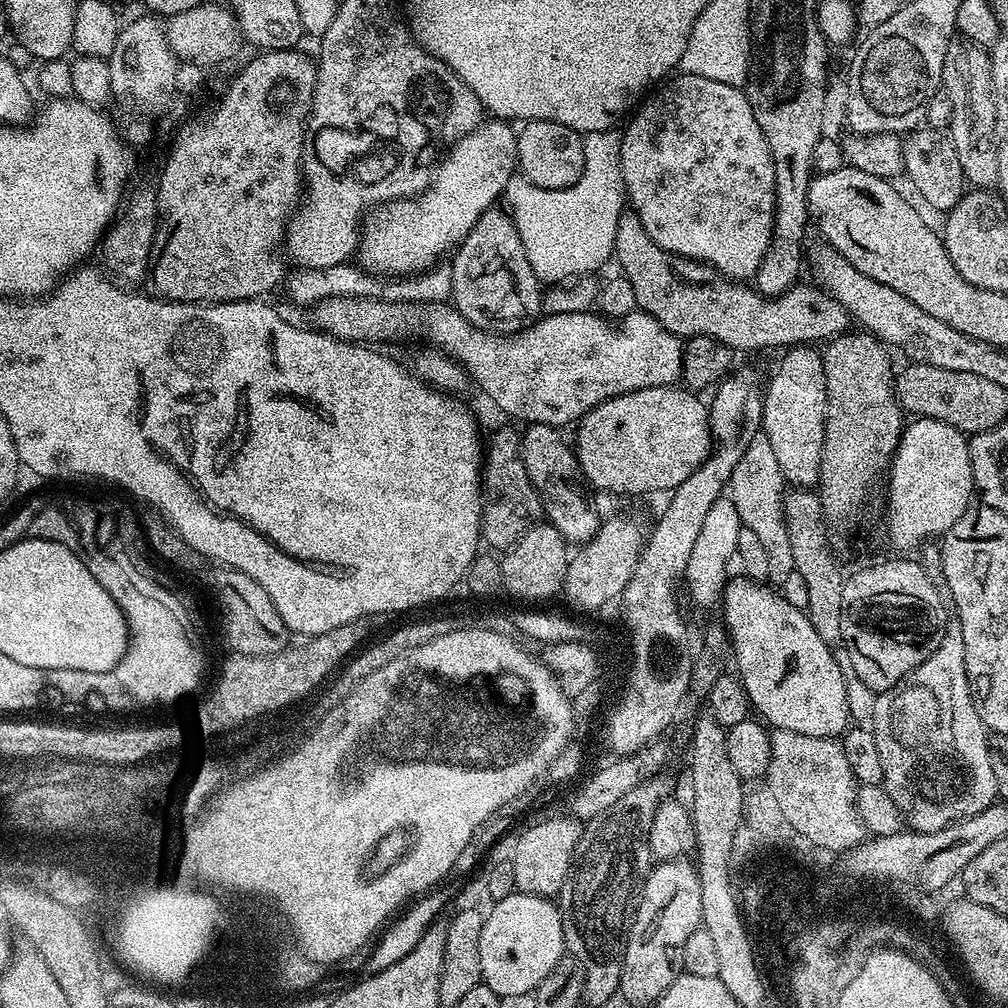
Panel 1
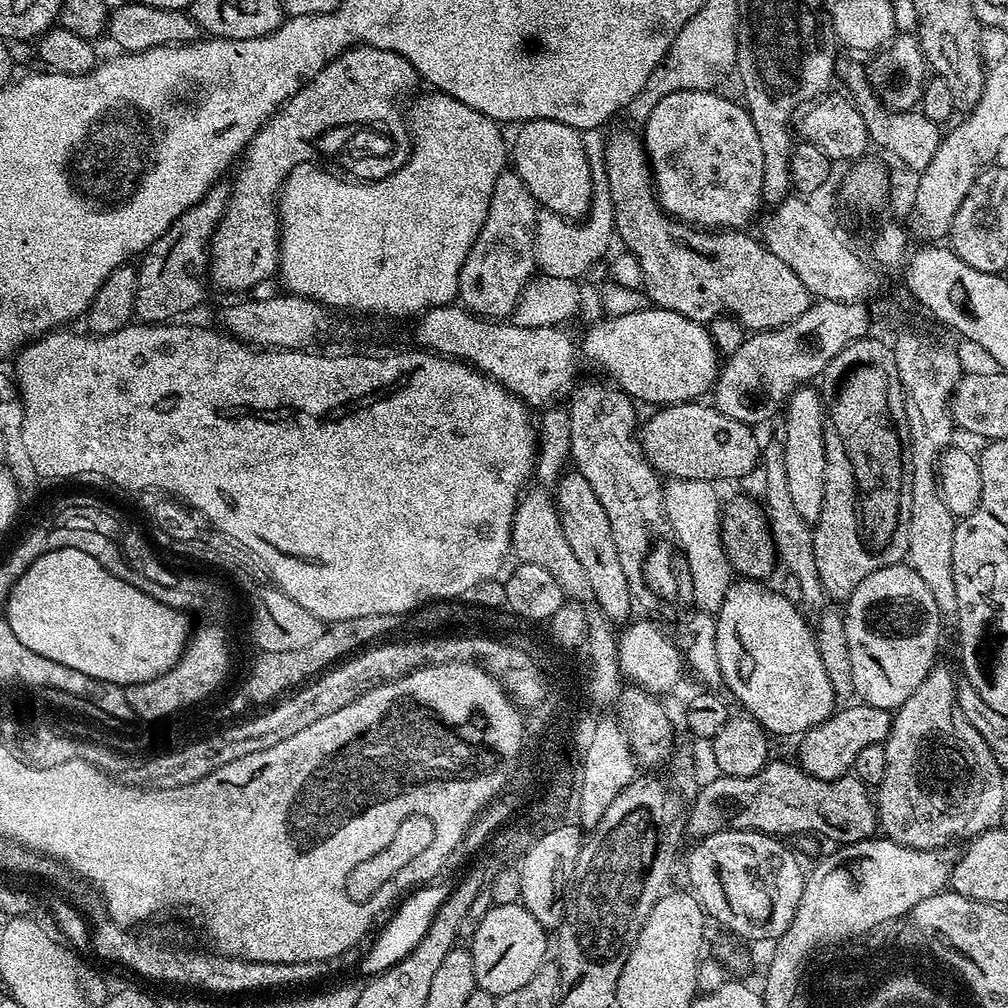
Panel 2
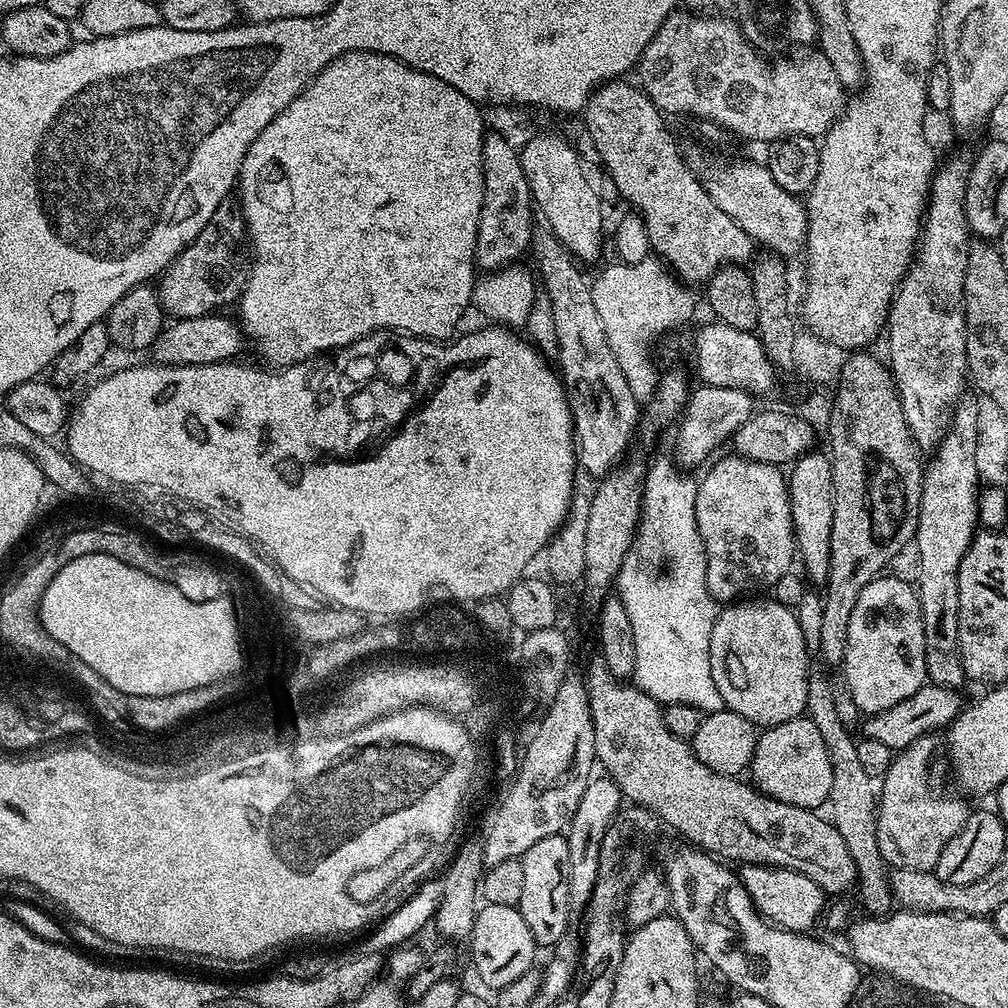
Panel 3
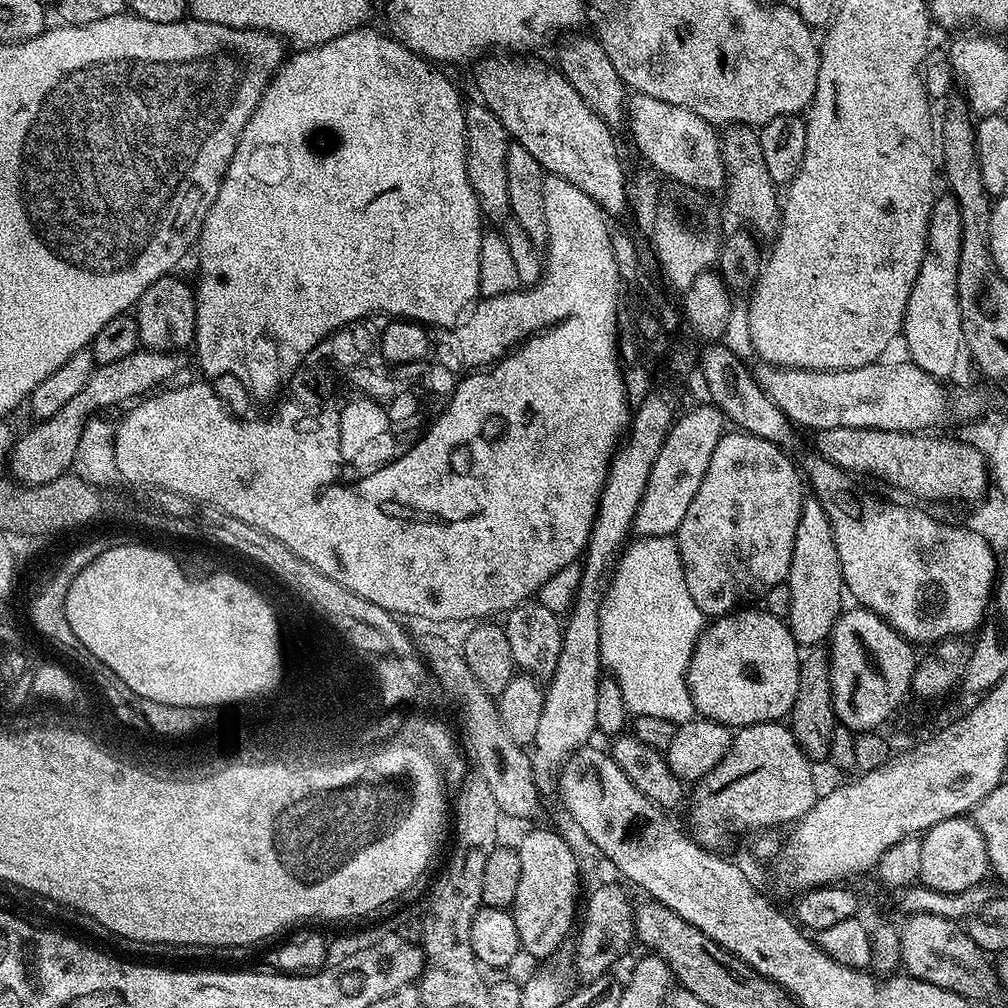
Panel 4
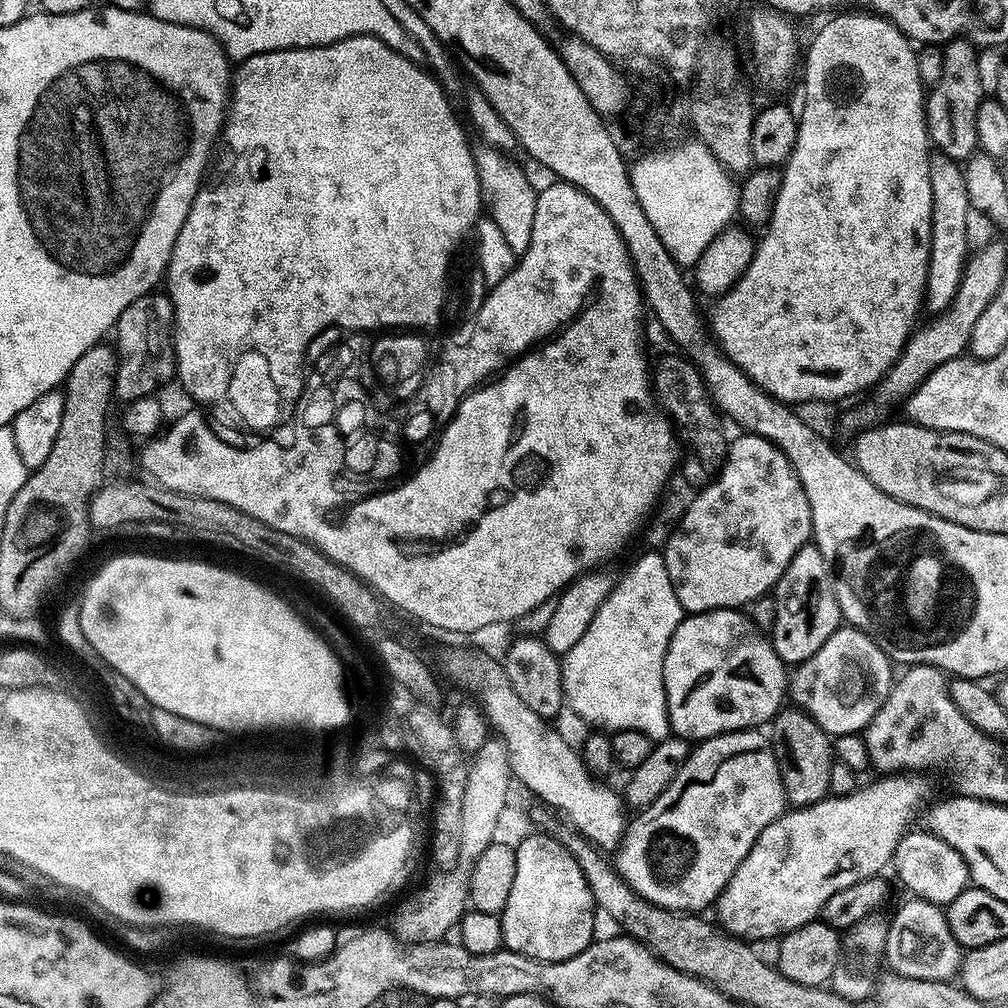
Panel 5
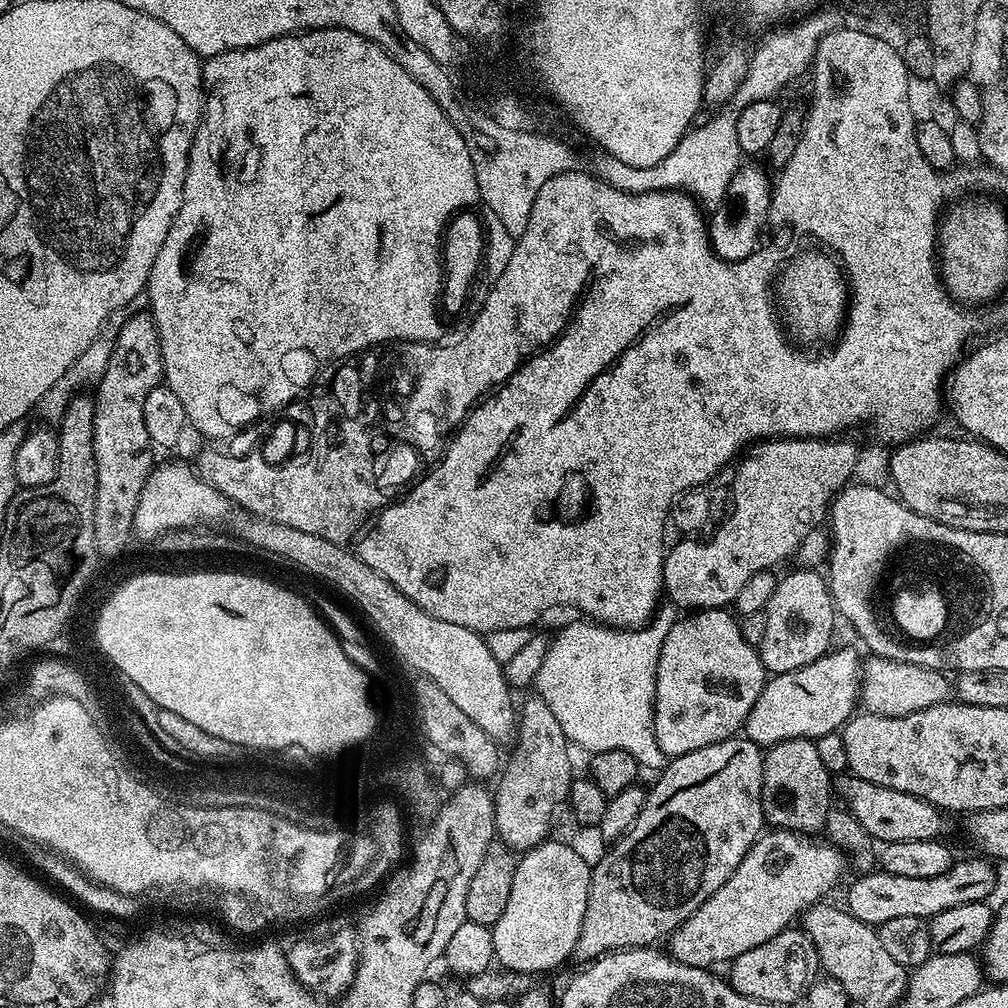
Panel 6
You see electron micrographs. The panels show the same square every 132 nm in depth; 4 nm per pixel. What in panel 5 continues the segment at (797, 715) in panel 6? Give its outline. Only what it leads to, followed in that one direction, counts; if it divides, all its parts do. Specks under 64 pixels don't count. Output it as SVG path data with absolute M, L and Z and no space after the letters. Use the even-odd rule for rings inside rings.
M841 626L834 634L830 634L830 638L826 638L826 642L822 642L822 646L818 646L810 659L795 665L790 676L790 700L795 707L810 714L822 726L822 730L833 738L851 732L863 733L870 718L878 714L882 702L886 702L890 694L894 683L892 668L894 669L893 661L888 659L886 653L867 634L851 626Z

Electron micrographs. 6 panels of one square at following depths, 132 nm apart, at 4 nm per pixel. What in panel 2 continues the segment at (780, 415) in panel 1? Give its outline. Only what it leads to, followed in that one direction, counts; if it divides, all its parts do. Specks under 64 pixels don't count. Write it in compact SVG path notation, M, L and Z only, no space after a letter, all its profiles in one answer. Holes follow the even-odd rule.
M800 386L789 395L786 403L782 408L782 416L784 412L784 433L782 439L784 441L784 457L786 458L786 482L790 486L790 495L794 498L794 507L798 509L798 514L802 514L802 518L806 518L810 522L814 522L818 518L818 514L822 514L822 494L826 486L826 446L824 445L824 401L821 393L812 389L812 386Z

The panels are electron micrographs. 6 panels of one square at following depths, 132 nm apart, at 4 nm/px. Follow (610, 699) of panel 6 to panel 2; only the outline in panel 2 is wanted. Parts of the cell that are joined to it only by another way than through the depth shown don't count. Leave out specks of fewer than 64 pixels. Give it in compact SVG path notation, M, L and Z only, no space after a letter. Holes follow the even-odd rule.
M669 479L663 485L664 513L670 522L672 531L676 534L676 543L680 545L681 552L684 553L690 578L692 579L692 594L695 607L701 608L704 612L713 614L719 612L722 602L726 598L726 590L731 586L734 573L729 564L722 538L720 537L720 513L722 511L722 499L716 493L717 485L710 480L673 480Z

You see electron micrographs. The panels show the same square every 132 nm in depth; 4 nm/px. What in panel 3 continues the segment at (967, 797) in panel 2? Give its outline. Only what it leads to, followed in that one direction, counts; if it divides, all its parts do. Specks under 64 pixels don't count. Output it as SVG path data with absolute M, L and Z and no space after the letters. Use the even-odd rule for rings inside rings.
M932 734L920 736L910 746L899 749L892 757L890 770L882 777L880 802L876 810L876 833L878 850L882 850L885 865L933 871L946 842L950 842L950 838L954 838L954 834L958 834L958 830L962 830L968 820L969 805L964 805L956 796L944 796L946 768L940 765L936 757L936 738Z

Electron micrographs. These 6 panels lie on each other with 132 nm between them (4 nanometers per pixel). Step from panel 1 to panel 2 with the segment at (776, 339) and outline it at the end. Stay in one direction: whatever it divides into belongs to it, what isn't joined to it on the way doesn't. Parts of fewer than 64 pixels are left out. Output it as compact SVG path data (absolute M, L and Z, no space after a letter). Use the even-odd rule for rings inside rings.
M608 132L603 143L615 235L638 260L643 295L655 307L674 310L674 314L682 314L703 325L716 316L731 316L745 330L767 332L794 322L794 318L798 318L814 303L812 293L802 286L802 278L798 278L798 274L794 274L794 270L790 270L782 258L774 258L771 250L765 248L755 235L747 236L749 233L744 230L701 230L682 220L672 219L656 199L652 169L648 167L643 139L637 133L635 136L632 132Z

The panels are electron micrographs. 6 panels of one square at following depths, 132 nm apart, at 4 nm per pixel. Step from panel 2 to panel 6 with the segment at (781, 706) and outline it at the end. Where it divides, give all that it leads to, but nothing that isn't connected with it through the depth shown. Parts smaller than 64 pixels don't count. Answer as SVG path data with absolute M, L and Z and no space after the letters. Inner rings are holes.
M705 608L681 615L670 634L666 634L666 642L662 642L656 671L654 732L665 757L690 754L702 750L702 746L714 746L714 742L732 739L743 729L750 710L754 710L754 702L758 702L758 694L762 694L766 669L757 645L742 638L740 620L730 613L723 608Z

